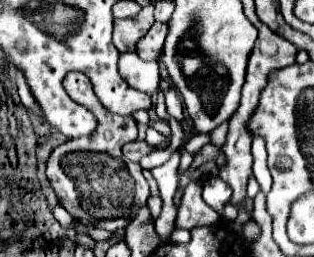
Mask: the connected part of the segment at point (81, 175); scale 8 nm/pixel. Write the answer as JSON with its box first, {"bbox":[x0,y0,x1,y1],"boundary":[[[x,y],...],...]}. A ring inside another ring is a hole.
{"bbox":[46,72,150,232],"boundary":[[[82,72],[66,74],[62,84],[66,86],[66,92],[74,102],[86,106],[98,118],[100,126],[90,136],[72,138],[60,144],[50,154],[46,176],[60,204],[84,226],[96,226],[108,232],[122,230],[134,220],[134,216],[150,196],[148,182],[142,176],[142,166],[138,162],[130,162],[122,154],[122,146],[136,140],[136,122],[134,118],[108,112],[96,98],[90,80]]]}

